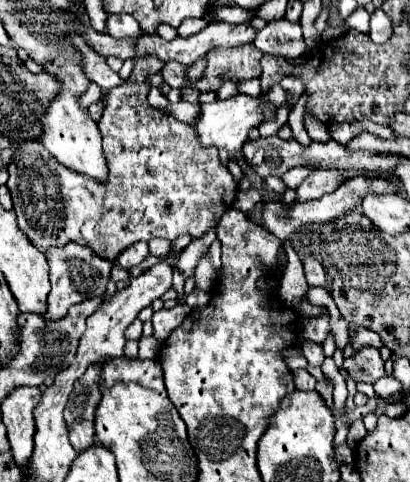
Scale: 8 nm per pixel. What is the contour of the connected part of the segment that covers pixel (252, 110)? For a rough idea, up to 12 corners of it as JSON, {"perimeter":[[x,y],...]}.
{"perimeter":[[243,93],[203,103],[193,123],[203,147],[235,153],[263,123]]}

